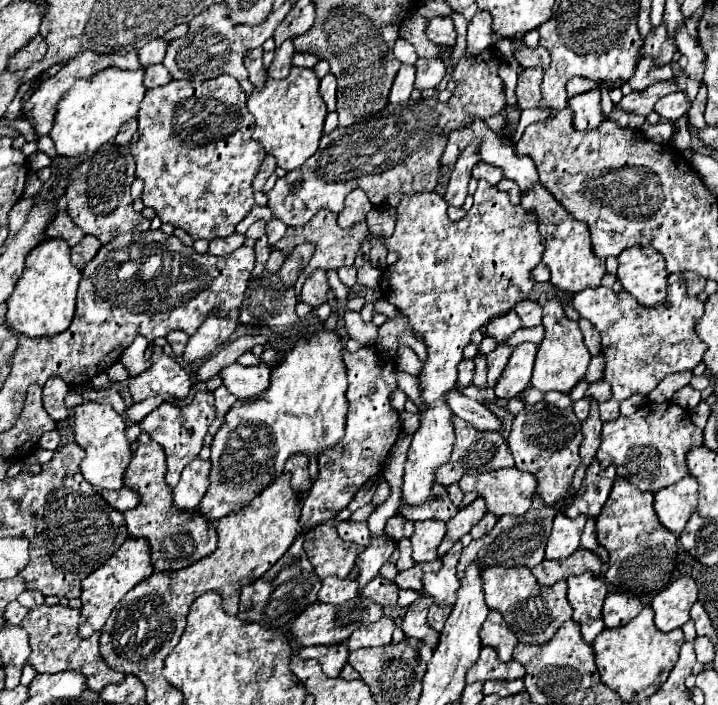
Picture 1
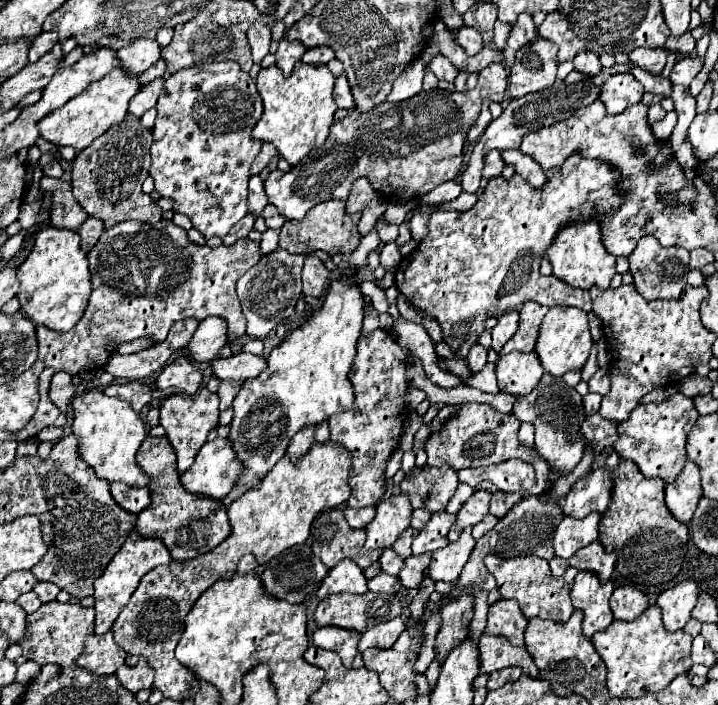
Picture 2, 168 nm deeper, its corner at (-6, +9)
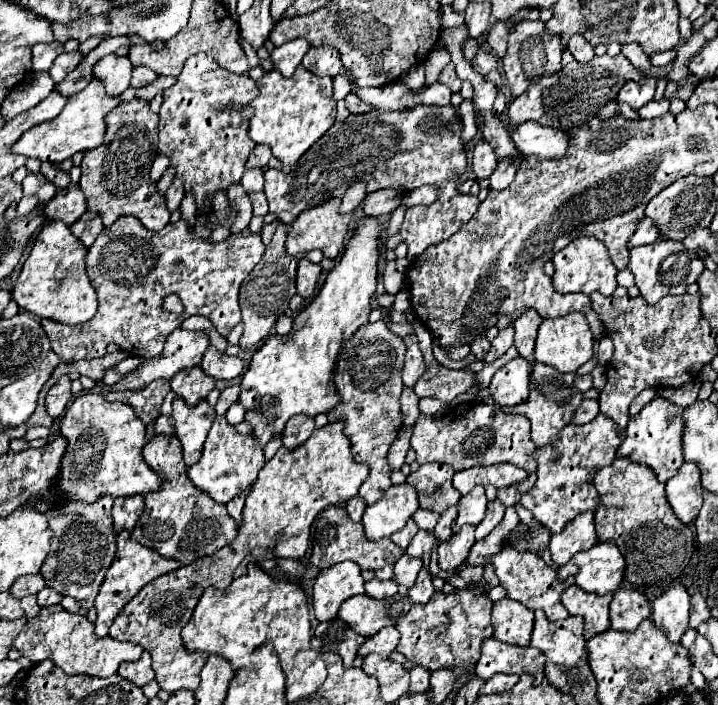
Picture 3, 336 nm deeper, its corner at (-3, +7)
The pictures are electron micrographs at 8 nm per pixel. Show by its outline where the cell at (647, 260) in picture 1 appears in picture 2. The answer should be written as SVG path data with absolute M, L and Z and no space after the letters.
M647 235L643 237L635 251L629 255L631 273L635 279L635 289L647 299L677 299L681 291L687 285L687 273L689 273L689 251L687 249L675 249L675 247L661 247L655 237Z

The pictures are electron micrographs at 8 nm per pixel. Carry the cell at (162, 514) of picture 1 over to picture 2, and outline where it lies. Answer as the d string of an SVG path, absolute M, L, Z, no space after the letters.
M147 437L139 447L137 463L151 477L151 505L137 515L137 533L147 539L161 539L175 561L189 561L213 551L225 541L231 533L231 525L223 503L183 489L175 461L177 455L167 437Z

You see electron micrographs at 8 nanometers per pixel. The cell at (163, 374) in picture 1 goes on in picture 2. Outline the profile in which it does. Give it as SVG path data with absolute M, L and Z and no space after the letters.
M177 359L175 363L163 369L163 373L157 379L157 389L165 391L175 387L185 395L195 395L201 383L203 383L203 373L199 373L199 369L189 359Z

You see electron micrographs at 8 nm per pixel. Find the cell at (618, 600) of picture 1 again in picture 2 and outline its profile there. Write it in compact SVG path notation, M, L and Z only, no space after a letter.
M623 585L623 587L617 587L611 595L611 611L613 611L615 619L633 621L647 607L649 607L649 599L635 587Z

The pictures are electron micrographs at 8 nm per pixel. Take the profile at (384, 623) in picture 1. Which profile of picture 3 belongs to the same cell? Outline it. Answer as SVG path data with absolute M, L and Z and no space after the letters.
M384 627L384 629L380 629L380 633L368 637L368 639L360 645L358 655L366 657L368 653L378 653L378 655L382 655L382 657L388 657L388 655L396 649L398 639L400 639L400 633L398 633L396 627Z

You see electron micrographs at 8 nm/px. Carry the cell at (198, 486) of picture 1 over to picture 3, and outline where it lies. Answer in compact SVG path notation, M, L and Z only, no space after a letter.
M218 417L206 437L202 457L196 465L188 469L188 479L204 493L208 493L218 503L228 503L232 497L242 493L256 481L258 471L264 467L262 447L252 435L240 435L224 417Z

